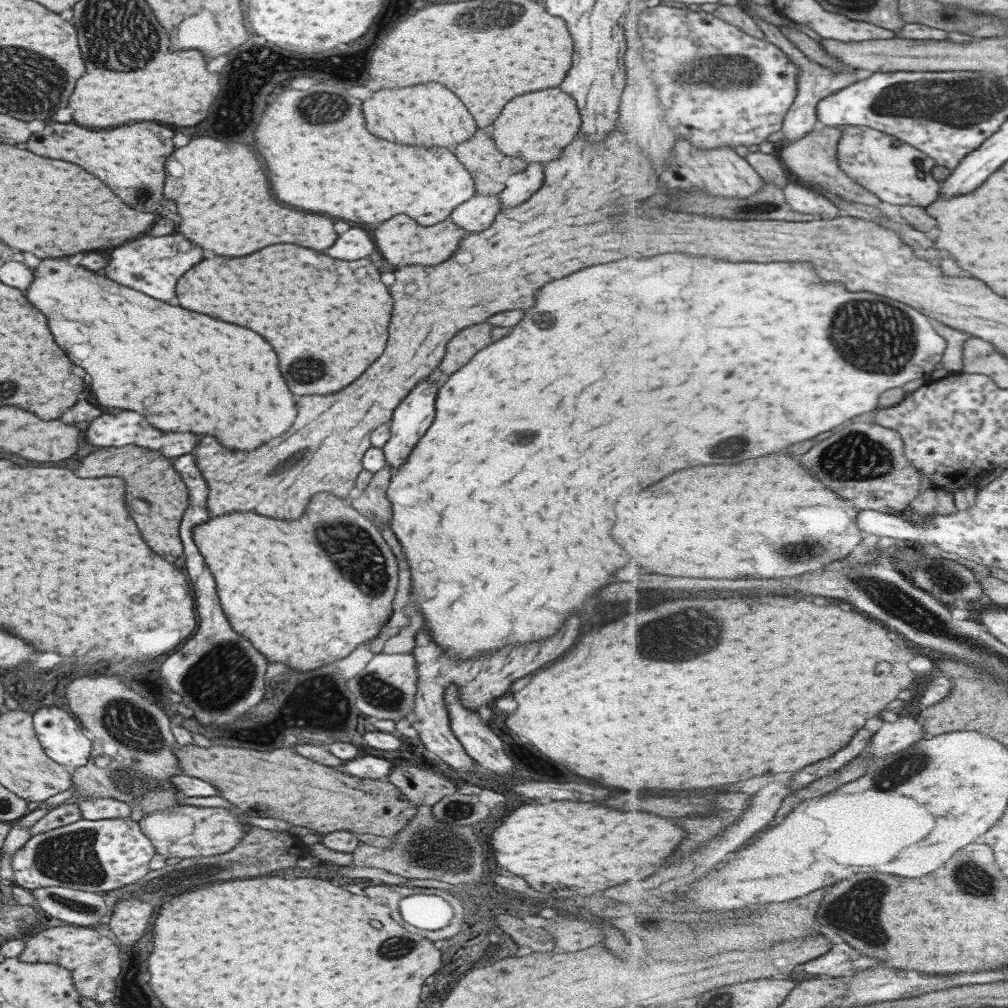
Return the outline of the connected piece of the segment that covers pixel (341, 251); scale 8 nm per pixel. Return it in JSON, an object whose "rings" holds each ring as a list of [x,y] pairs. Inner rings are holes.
{"rings":[[[349,228],[343,234],[339,234],[333,246],[329,246],[329,250],[325,250],[323,254],[329,254],[331,258],[337,258],[337,260],[359,260],[371,254],[373,248],[375,246],[371,238],[365,234],[365,230]]]}

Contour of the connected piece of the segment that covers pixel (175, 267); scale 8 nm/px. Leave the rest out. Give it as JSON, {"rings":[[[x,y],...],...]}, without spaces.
{"rings":[[[171,232],[169,236],[155,236],[155,238],[151,235],[135,238],[129,244],[113,248],[107,254],[107,266],[103,268],[103,274],[121,286],[129,286],[155,300],[171,304],[175,298],[177,278],[183,272],[187,272],[193,264],[197,264],[201,258],[203,258],[203,250],[199,250],[195,244],[185,240],[181,234]]]}

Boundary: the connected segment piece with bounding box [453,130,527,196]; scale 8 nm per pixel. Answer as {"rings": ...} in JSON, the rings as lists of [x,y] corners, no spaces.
{"rings":[[[477,130],[475,138],[467,138],[454,146],[457,160],[473,179],[475,194],[496,195],[506,179],[521,172],[527,162],[519,157],[499,153],[490,135]]]}

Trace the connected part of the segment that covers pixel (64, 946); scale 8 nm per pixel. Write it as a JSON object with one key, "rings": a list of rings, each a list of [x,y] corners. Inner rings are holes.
{"rings":[[[68,924],[50,927],[25,938],[23,950],[18,958],[21,962],[51,963],[67,970],[74,989],[80,996],[101,1004],[113,998],[114,982],[121,971],[122,954],[122,949],[111,935],[101,936],[95,928]]]}

